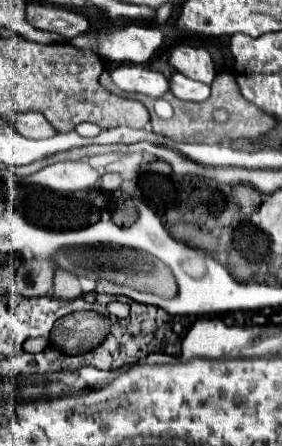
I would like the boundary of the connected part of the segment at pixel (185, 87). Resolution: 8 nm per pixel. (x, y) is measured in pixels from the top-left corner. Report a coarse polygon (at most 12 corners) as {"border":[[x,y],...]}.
{"border":[[179,72],[171,78],[171,92],[189,102],[205,102],[211,86]]}

